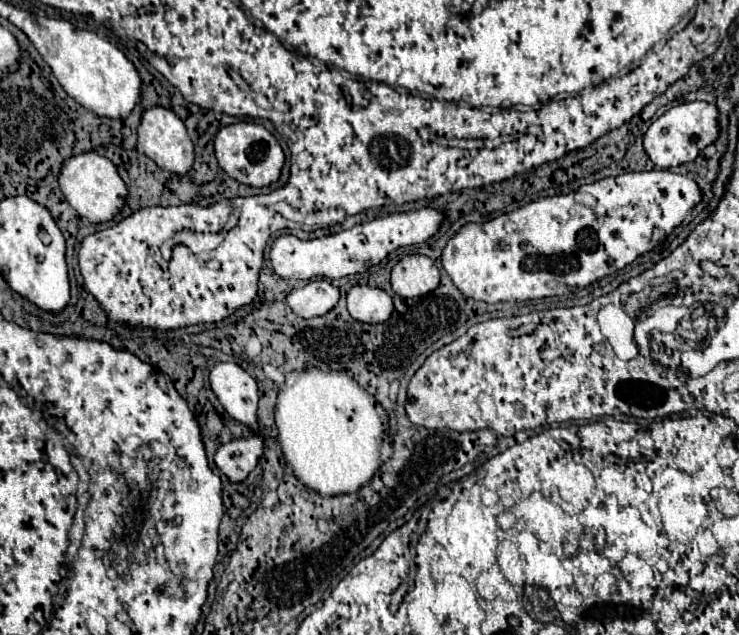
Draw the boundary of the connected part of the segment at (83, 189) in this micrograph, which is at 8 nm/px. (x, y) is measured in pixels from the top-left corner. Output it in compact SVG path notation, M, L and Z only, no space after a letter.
M82 153L70 157L60 171L60 189L66 201L78 211L78 215L88 219L90 223L106 223L114 219L122 211L128 195L126 185L120 179L114 163L106 157L100 157L98 153Z

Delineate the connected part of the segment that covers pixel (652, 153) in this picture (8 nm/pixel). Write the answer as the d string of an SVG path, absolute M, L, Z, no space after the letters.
M694 101L694 103L684 103L678 107L668 109L662 117L658 117L650 129L644 135L644 149L648 157L654 161L654 165L662 169L678 167L682 163L694 161L702 149L712 145L718 139L718 109L712 103L706 101Z

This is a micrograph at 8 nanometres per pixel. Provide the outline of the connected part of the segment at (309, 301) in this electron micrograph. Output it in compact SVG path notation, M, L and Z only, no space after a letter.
M316 279L300 289L294 289L286 297L286 303L298 317L312 319L312 317L320 317L328 313L330 309L334 309L338 299L340 299L338 287L334 287L326 279Z

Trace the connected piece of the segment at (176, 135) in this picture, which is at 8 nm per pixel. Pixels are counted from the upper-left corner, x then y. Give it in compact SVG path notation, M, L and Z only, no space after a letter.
M152 107L144 111L138 127L138 145L140 145L140 151L148 155L164 171L186 175L194 165L194 145L188 137L184 123L174 115L174 111L168 111L162 107Z

